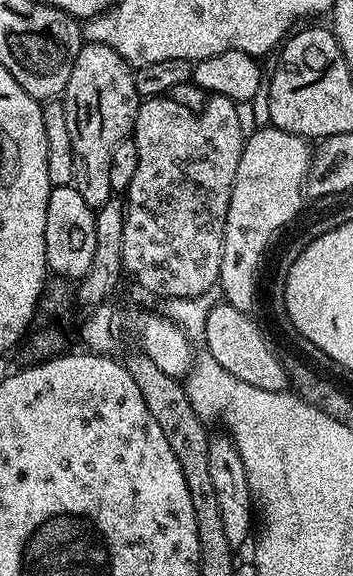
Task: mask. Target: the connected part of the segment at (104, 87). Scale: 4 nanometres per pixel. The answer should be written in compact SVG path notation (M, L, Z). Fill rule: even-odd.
M86 42L76 56L76 64L72 64L72 76L68 76L60 101L68 116L68 136L72 136L73 188L84 196L84 204L99 208L115 193L110 183L112 152L116 152L116 144L134 133L140 105L134 70L112 48Z

